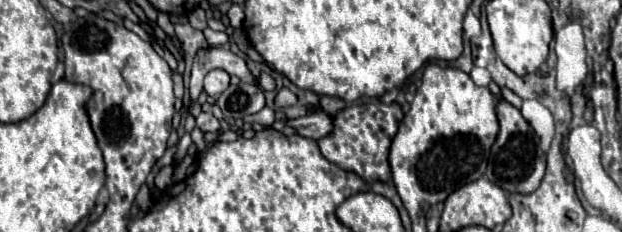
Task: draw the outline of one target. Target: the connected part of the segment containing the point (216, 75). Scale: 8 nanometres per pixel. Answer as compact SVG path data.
M213 69L213 71L205 77L203 89L205 89L205 93L207 93L209 97L219 97L219 95L227 89L227 85L229 85L229 75L227 75L223 69Z

